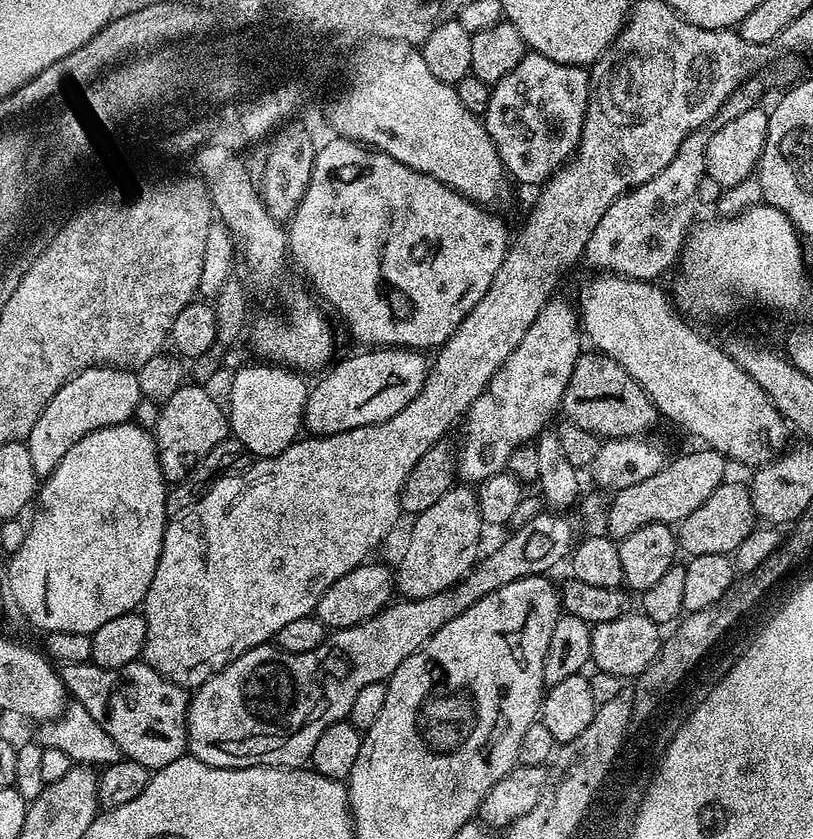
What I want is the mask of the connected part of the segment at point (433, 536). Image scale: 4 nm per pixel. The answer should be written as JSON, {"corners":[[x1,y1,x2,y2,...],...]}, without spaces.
{"corners":[[453,486,434,506,422,512,411,522,412,533,408,536,408,545,404,548,404,557,400,560,400,569,394,572,394,588,405,600,430,598,430,594,438,594,447,588,453,588,457,582,474,567,480,548,480,526,482,527,481,506,477,493,468,486]]}

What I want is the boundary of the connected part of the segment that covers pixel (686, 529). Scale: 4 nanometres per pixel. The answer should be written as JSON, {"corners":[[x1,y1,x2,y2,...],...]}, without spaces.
{"corners":[[732,478,725,479,724,483,694,510,685,520,680,521,675,529,678,548,681,553,688,552,689,557,698,554,722,554,723,556,735,553,738,546,742,546,742,538,750,534,757,527,758,517,754,506,750,502,747,483,739,484]]}

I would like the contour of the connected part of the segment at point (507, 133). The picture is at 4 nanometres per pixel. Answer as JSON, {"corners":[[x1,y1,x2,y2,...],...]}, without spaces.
{"corners":[[525,51,522,62,514,66,497,84,491,85,492,93,486,110,482,113,484,129,490,134,494,146,504,164,504,170,513,181,520,184,543,186,559,168,563,168,576,154,580,145,580,131,588,109,587,67,579,64,554,62,542,54]]}

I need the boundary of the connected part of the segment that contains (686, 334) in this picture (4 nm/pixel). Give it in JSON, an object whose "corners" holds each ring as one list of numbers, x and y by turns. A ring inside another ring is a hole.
{"corners":[[596,274,580,288,578,315,583,335,592,339,591,347,597,352,614,358,642,390,654,402,657,413,676,424,681,424,692,436,700,439,701,445,721,452,729,461,759,466,776,459,789,447,790,425,784,416,770,402,766,390,730,358,719,343,707,340,700,332,695,332,676,313,674,305,656,282,629,280,627,276]]}

